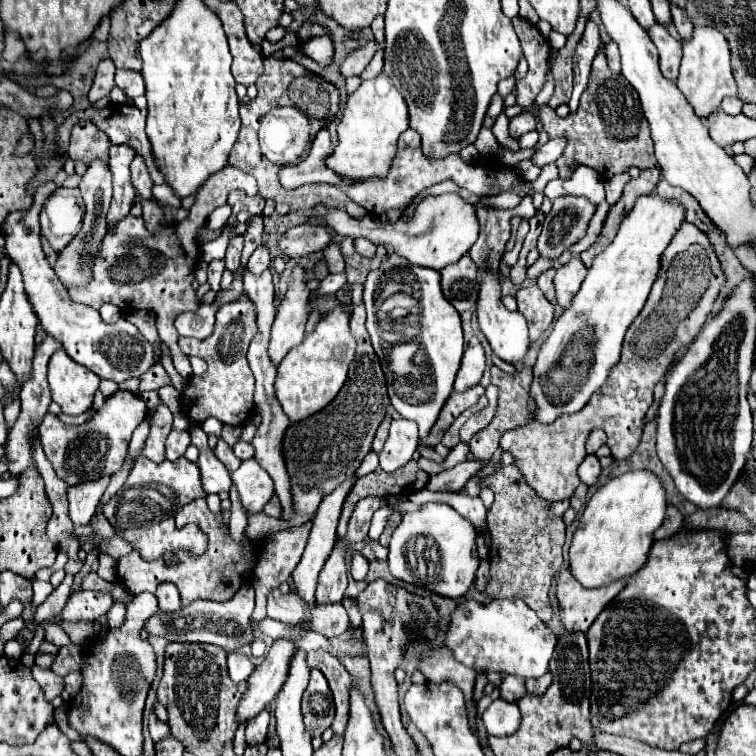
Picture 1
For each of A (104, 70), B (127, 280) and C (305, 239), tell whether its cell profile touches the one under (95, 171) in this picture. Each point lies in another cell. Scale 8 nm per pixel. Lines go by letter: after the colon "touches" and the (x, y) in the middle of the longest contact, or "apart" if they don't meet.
A: apart
B: touches (90, 261)
C: apart

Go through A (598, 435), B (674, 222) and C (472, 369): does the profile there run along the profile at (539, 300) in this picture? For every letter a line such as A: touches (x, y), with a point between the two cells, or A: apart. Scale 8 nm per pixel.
A: apart
B: touches (549, 330)
C: apart

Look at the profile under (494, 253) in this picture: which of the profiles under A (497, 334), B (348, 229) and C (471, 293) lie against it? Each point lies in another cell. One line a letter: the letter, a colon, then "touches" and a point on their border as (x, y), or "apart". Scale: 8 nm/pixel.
A: touches (488, 272)
B: touches (478, 231)
C: touches (473, 262)

